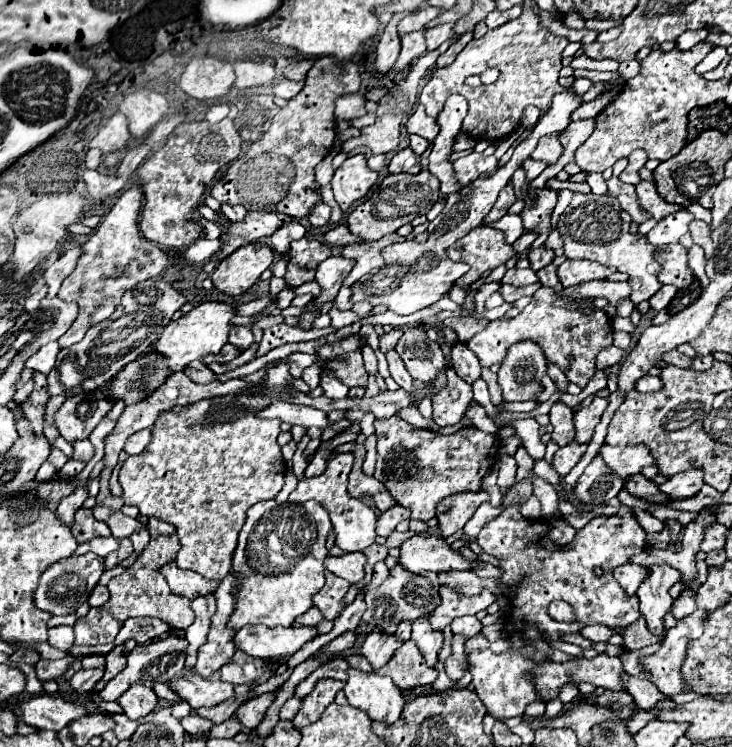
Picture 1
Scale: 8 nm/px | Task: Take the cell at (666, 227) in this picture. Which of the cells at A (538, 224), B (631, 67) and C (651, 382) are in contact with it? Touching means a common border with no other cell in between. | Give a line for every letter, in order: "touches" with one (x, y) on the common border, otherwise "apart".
A: apart
B: apart
C: apart

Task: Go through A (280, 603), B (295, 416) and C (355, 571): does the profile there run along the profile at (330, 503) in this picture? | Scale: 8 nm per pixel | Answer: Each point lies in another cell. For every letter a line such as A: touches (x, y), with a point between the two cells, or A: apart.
A: touches (318, 502)
B: apart
C: touches (354, 551)

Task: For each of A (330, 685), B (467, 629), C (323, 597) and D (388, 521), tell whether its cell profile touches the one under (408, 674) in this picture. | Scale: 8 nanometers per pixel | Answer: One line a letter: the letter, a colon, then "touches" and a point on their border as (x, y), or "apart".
A: apart
B: apart
C: apart
D: apart

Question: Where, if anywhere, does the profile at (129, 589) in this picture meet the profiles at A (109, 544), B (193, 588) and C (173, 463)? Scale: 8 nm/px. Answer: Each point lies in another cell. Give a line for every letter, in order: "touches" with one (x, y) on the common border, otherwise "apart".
A: apart
B: touches (168, 583)
C: touches (179, 546)

